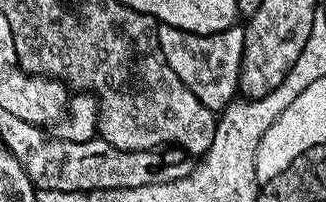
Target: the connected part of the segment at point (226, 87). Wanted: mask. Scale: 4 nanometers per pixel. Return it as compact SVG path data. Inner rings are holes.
M163 24L158 27L157 33L163 58L167 58L167 66L175 70L179 82L183 82L183 86L187 86L187 90L191 90L191 94L199 98L204 108L209 108L217 114L228 109L225 107L229 103L234 103L233 95L238 95L241 82L244 27L234 26L215 34L195 34Z

